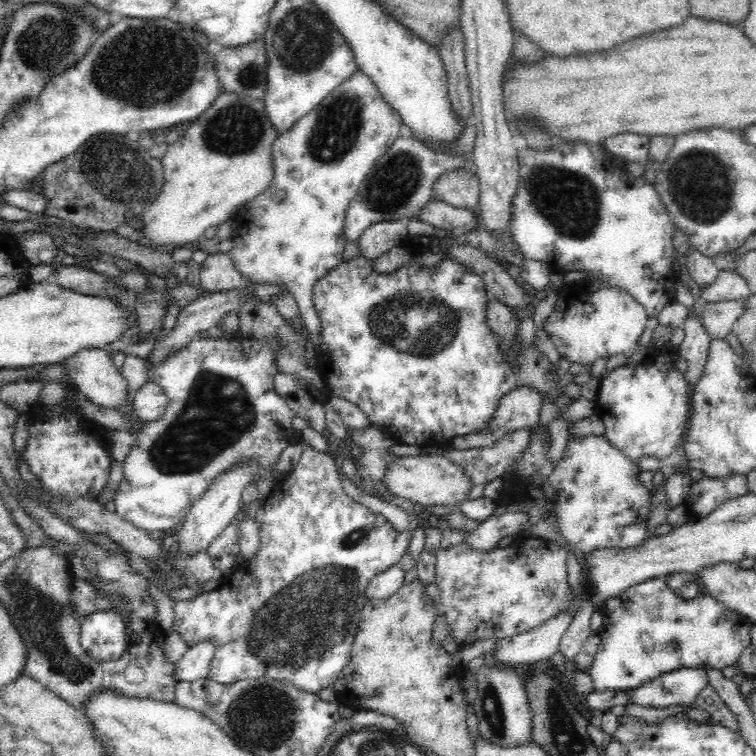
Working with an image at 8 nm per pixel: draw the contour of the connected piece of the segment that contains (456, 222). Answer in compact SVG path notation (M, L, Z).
M444 201L427 202L414 216L426 224L446 230L460 227L470 232L477 223L474 209L456 208Z

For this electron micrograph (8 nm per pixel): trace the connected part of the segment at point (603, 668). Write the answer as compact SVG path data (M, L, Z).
M663 577L634 584L618 596L606 599L600 613L603 614L602 630L598 632L600 644L588 672L596 692L638 688L679 668L734 666L743 650L751 645L750 630L755 624L748 617L726 608L710 594L700 594L690 600L680 598Z

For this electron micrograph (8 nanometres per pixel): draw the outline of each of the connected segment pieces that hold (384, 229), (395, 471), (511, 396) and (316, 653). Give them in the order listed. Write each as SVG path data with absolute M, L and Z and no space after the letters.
M406 221L376 222L362 232L357 256L375 260L393 246L401 245L407 236Z
M416 455L397 458L389 465L387 476L382 484L386 490L400 498L406 498L412 503L426 506L444 506L444 504L462 504L468 498L468 492L472 490L473 484L467 478L463 469L449 458L442 455Z
M517 386L500 401L489 431L510 434L538 425L543 402L542 397L533 388Z
M305 447L302 451L300 461L294 466L294 470L279 476L276 486L272 489L272 494L265 500L261 501L259 509L255 515L255 523L258 525L260 545L262 545L255 555L238 566L230 576L228 576L228 584L234 588L230 592L222 592L218 588L218 584L206 588L195 598L188 600L181 600L174 605L175 618L173 621L173 629L178 632L182 640L190 646L204 642L204 640L211 640L214 643L215 651L212 657L209 674L207 678L213 682L220 684L234 684L238 680L256 679L256 680L278 680L284 681L288 684L293 684L298 690L312 692L316 694L322 688L333 685L337 682L337 678L341 676L343 668L350 662L352 644L354 636L356 636L357 628L361 618L361 610L363 604L367 601L365 590L368 583L373 576L388 570L393 564L398 563L402 558L402 554L408 552L412 534L406 529L405 532L398 532L395 530L390 522L382 515L369 512L364 505L357 503L348 496L342 489L342 482L340 481L339 472L339 458L334 455L316 451L316 449Z

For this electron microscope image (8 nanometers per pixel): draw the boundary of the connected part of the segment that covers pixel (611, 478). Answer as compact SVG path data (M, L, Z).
M602 434L592 436L574 436L567 440L562 459L556 464L549 485L554 489L553 511L557 518L560 532L578 551L591 553L594 550L628 550L638 548L645 542L648 532L648 516L652 507L652 496L655 491L649 490L638 479L640 468L624 452L614 448Z

